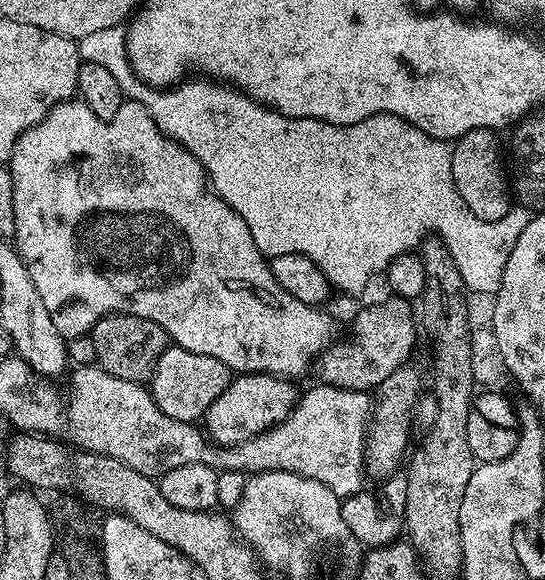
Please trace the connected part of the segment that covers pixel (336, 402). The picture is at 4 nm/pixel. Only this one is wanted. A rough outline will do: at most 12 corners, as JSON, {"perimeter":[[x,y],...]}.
{"perimeter":[[68,376],[82,451],[150,477],[198,463],[362,490],[364,391],[324,381],[233,447],[175,421],[148,386]]}

